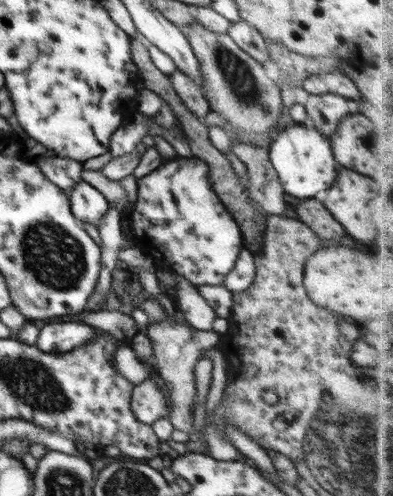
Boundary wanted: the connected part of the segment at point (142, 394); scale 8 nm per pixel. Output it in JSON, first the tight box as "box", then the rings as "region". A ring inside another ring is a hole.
{"box":[130,375,169,426],"region":[[[158,375],[133,388],[130,409],[141,423],[150,426],[158,419],[169,418],[167,388]]]}

